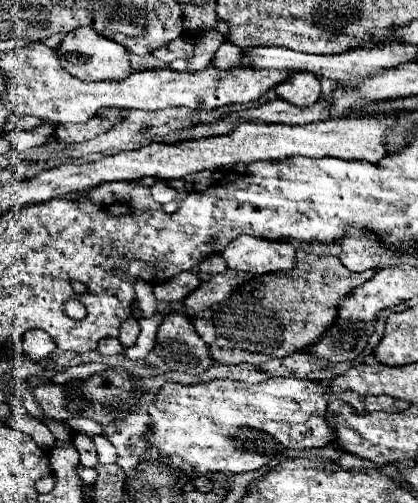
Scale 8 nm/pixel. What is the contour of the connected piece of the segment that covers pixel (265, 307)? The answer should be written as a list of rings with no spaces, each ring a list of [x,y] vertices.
[[[297,248],[295,266],[289,272],[269,272],[241,284],[225,302],[213,306],[213,316],[225,316],[225,336],[217,336],[209,346],[215,364],[263,364],[307,350],[337,322],[339,302],[357,286],[365,284],[377,270],[349,272],[337,256],[307,254]]]

